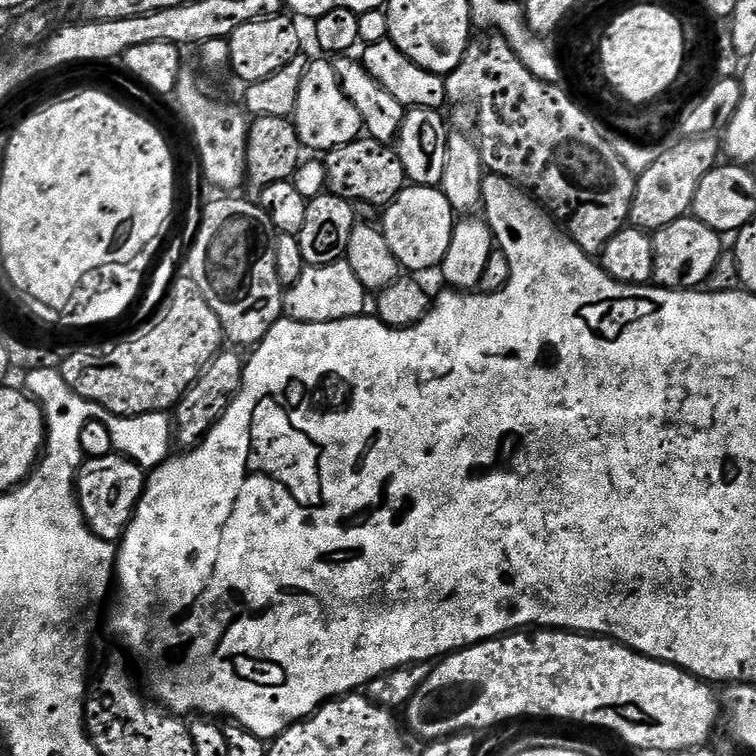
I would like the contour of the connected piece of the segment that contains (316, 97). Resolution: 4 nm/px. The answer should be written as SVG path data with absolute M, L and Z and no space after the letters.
M328 58L320 59L324 60L313 59L306 74L302 74L302 87L298 89L298 106L290 117L296 125L300 142L312 154L326 154L338 146L346 146L361 139L364 132L364 123L354 107L354 102L350 102L346 94L342 94L335 63Z

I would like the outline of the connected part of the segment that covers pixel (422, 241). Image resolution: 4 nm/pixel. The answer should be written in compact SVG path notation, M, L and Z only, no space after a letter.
M421 184L406 186L386 205L382 215L382 231L386 243L405 273L420 274L416 272L439 269L442 258L446 258L446 250L450 246L450 238L458 219L450 202L446 202L446 194L439 187L427 188Z

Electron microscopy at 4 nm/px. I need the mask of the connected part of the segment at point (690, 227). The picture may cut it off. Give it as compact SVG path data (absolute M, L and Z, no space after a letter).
M691 214L678 218L678 222L670 222L670 226L662 226L662 230L652 236L653 281L662 288L699 289L707 281L710 270L714 270L714 262L718 262L722 251L720 240L721 233L706 226Z

